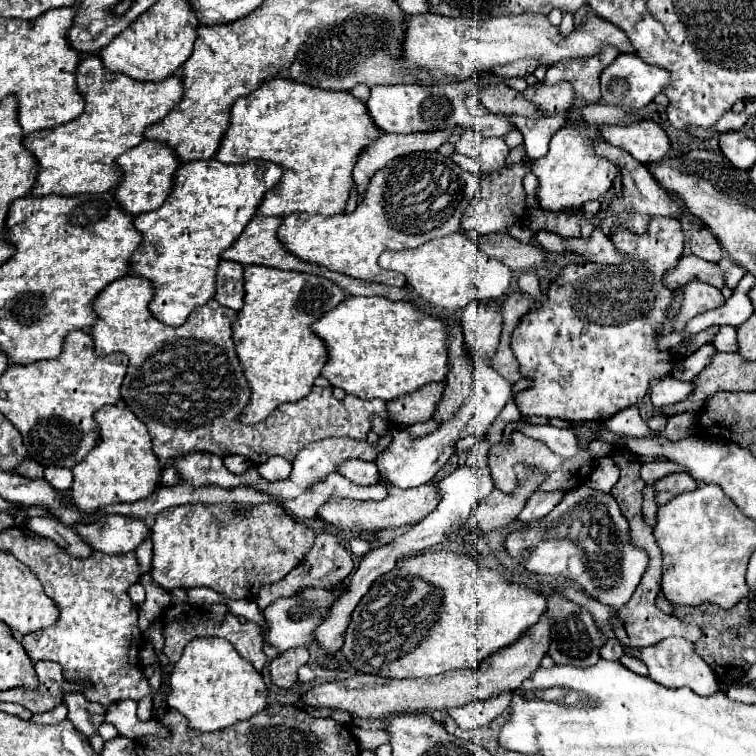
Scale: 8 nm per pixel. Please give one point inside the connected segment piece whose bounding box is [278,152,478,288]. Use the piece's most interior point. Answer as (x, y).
(419, 197)

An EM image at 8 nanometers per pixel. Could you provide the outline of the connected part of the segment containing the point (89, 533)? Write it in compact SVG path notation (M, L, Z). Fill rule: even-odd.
M102 516L94 524L76 524L74 530L94 550L106 554L126 554L146 538L148 526L144 520L132 516Z

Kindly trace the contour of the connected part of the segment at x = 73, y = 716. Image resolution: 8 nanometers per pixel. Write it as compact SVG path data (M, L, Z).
M68 692L62 698L62 704L68 708L68 720L88 738L98 730L98 726L104 722L106 708L102 704L94 704L86 700L80 692Z

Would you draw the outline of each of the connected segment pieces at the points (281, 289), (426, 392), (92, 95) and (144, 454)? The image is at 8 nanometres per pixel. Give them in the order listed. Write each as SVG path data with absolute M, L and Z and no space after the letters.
M244 266L244 288L244 308L234 322L234 342L252 396L240 420L256 424L278 406L310 394L328 356L326 344L314 334L312 324L336 308L346 294L334 282L314 274L262 266Z
M432 382L412 394L406 394L406 396L400 396L398 400L388 402L388 412L392 416L392 422L400 426L428 422L442 396L442 390L444 390L444 382Z
M98 54L84 56L78 66L78 88L86 98L86 108L78 118L56 128L32 132L24 138L26 148L40 164L38 180L30 192L32 196L76 196L118 188L122 170L116 164L116 158L140 144L144 130L150 124L160 122L184 96L182 78L176 74L162 82L130 80L120 72L106 72Z
M124 404L104 406L94 418L100 424L100 440L92 452L72 468L74 504L92 514L106 504L138 502L148 498L160 484L162 464L150 448L150 432L146 424L142 424L142 420L138 420L138 416L134 416L134 412Z

